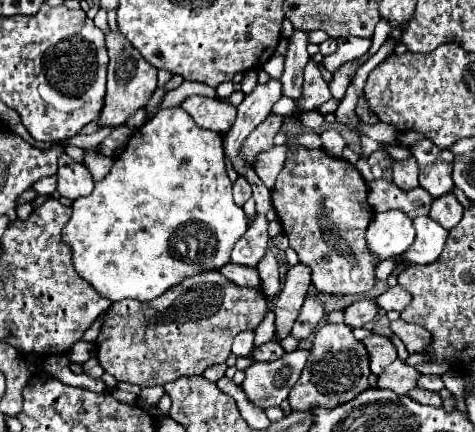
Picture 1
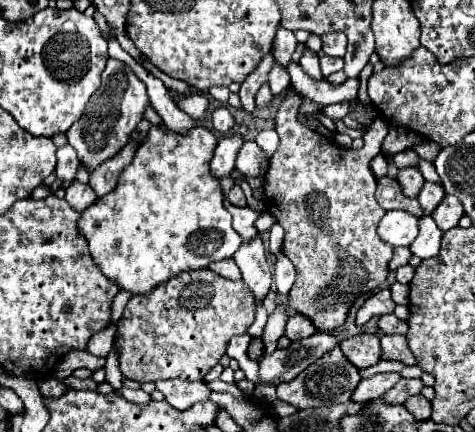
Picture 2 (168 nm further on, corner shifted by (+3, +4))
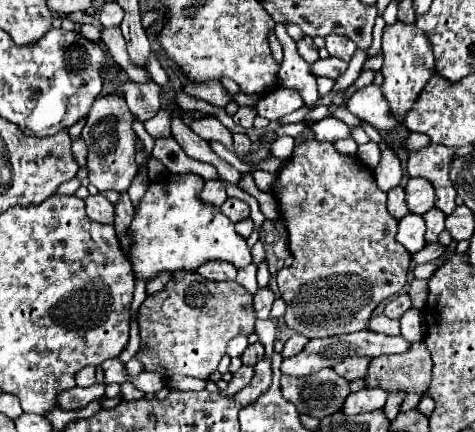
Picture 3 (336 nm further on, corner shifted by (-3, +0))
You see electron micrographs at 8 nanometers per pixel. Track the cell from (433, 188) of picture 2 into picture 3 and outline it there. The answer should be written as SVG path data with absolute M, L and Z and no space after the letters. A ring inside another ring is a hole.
M427 211L425 215L425 221L427 221L427 233L425 233L425 243L435 243L439 233L445 229L445 215L441 211Z

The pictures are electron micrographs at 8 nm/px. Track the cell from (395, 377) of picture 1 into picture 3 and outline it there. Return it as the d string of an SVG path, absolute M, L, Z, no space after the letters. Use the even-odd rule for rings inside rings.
M371 389L371 391L357 391L357 393L349 393L349 397L345 399L341 413L345 415L359 415L359 413L369 413L369 411L377 411L381 407L385 407L387 401L387 393L379 391L379 389Z

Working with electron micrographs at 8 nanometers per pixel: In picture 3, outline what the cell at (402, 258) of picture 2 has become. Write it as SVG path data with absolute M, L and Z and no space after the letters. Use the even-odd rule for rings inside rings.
M437 243L427 245L423 251L419 251L419 253L413 255L413 261L415 261L415 263L425 263L425 261L437 259L437 257L441 257L441 255L445 253L445 249L447 249L445 245L437 245Z

